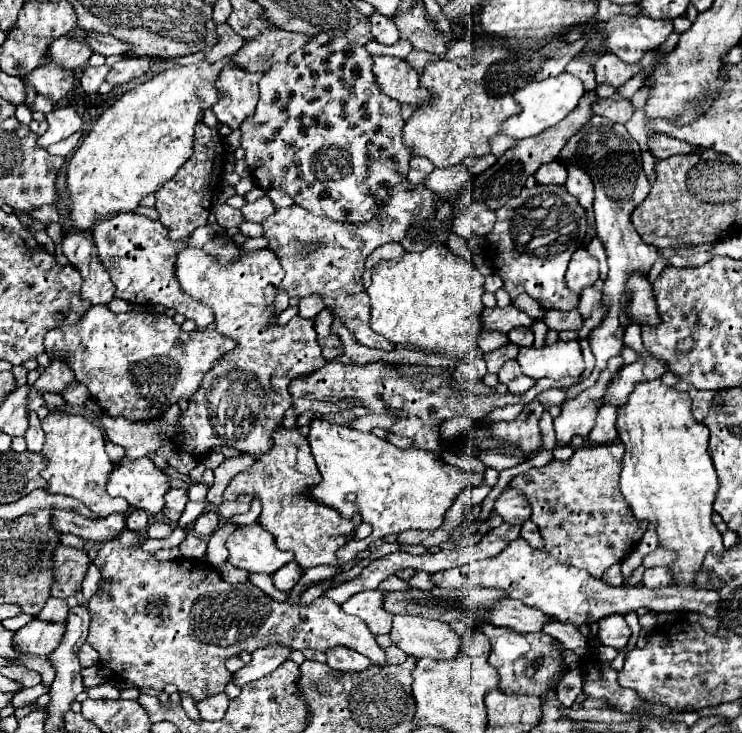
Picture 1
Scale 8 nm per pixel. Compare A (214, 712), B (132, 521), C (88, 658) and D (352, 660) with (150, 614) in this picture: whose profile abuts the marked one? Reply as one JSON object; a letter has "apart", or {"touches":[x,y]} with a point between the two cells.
{"A":{"touches":[209,695]},"B":{"touches":[136,531]},"C":{"touches":[95,651]},"D":{"touches":[352,649]}}

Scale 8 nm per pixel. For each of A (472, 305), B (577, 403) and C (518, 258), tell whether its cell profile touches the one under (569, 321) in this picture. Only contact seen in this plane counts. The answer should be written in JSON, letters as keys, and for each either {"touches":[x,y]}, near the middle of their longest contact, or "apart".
{"A":"apart","B":"apart","C":{"touches":[561,309]}}

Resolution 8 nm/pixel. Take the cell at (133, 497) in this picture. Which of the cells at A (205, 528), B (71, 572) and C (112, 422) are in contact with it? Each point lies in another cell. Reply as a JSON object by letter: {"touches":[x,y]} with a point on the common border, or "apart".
{"A":"apart","B":"apart","C":{"touches":[135,458]}}

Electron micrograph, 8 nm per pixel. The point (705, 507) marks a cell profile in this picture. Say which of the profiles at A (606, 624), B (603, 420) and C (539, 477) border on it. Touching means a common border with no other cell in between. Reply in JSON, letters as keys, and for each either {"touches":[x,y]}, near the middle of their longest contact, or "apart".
{"A":"apart","B":{"touches":[615,424]},"C":{"touches":[620,489]}}

